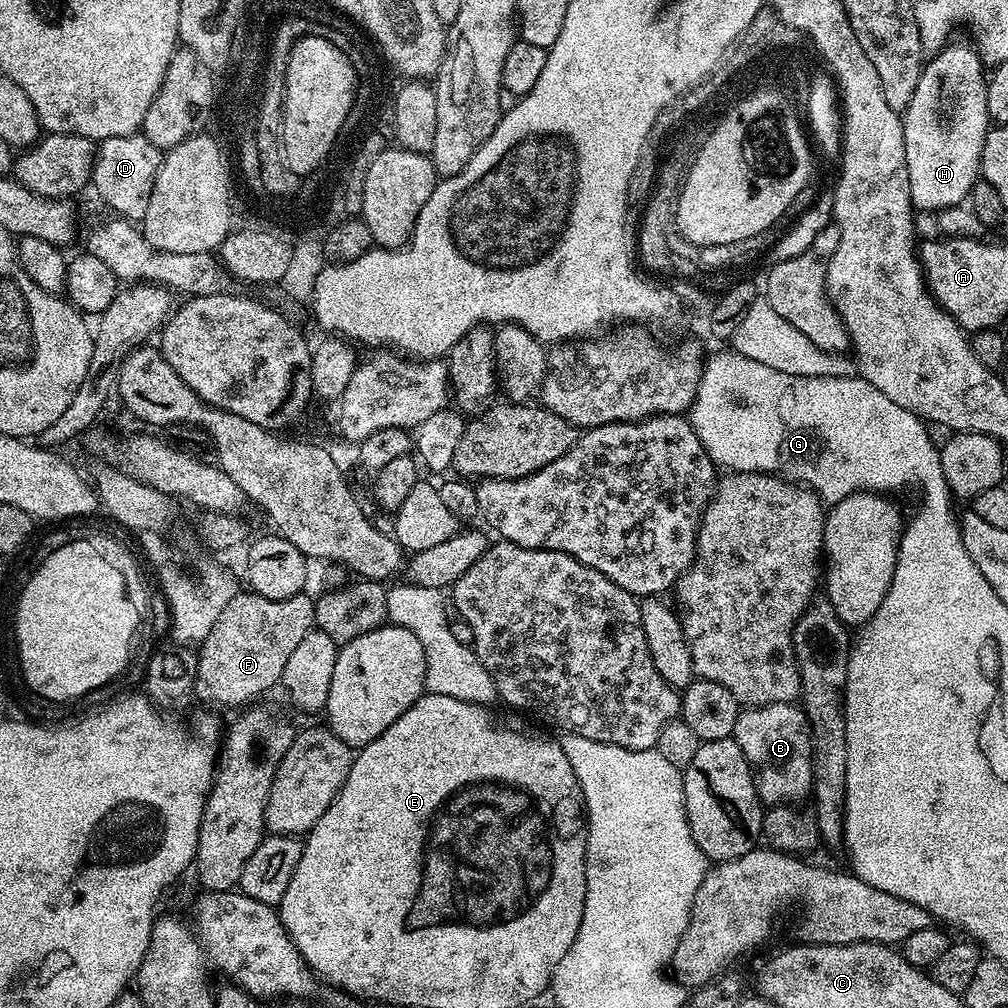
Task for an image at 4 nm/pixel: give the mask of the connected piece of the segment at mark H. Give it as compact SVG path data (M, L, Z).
M949 43L925 63L914 98L910 98L910 106L902 114L910 198L913 209L921 212L937 213L941 208L953 208L956 204L965 203L971 197L972 187L981 179L980 159L990 131L986 106L988 82L986 65L979 51L971 43L968 44Z

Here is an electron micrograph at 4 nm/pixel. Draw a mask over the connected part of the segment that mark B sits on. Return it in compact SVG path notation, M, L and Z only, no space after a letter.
M795 703L745 707L734 722L731 739L738 742L751 766L756 793L765 805L792 806L800 802L796 800L804 800L807 796L809 799L814 788L814 773L808 719L803 707Z

